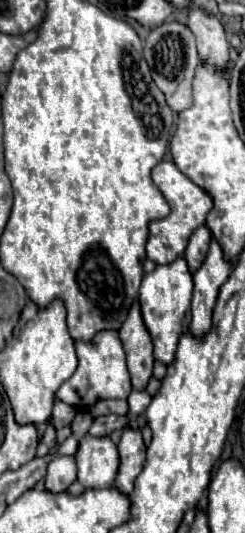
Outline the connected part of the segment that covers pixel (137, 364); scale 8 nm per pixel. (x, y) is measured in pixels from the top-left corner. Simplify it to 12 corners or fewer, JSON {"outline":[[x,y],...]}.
{"outline":[[137,300],[119,330],[133,388],[153,374],[153,342]]}

